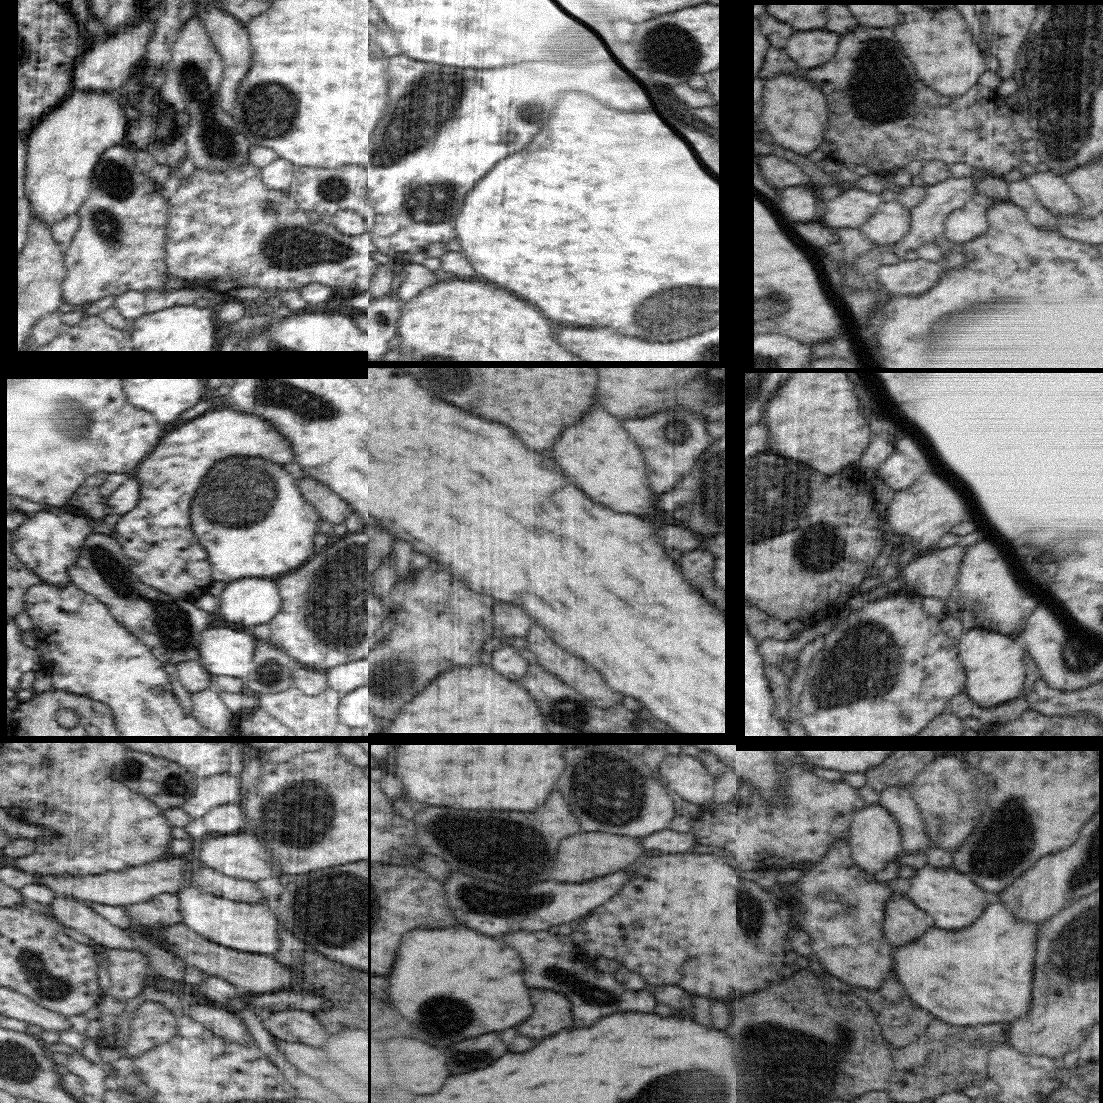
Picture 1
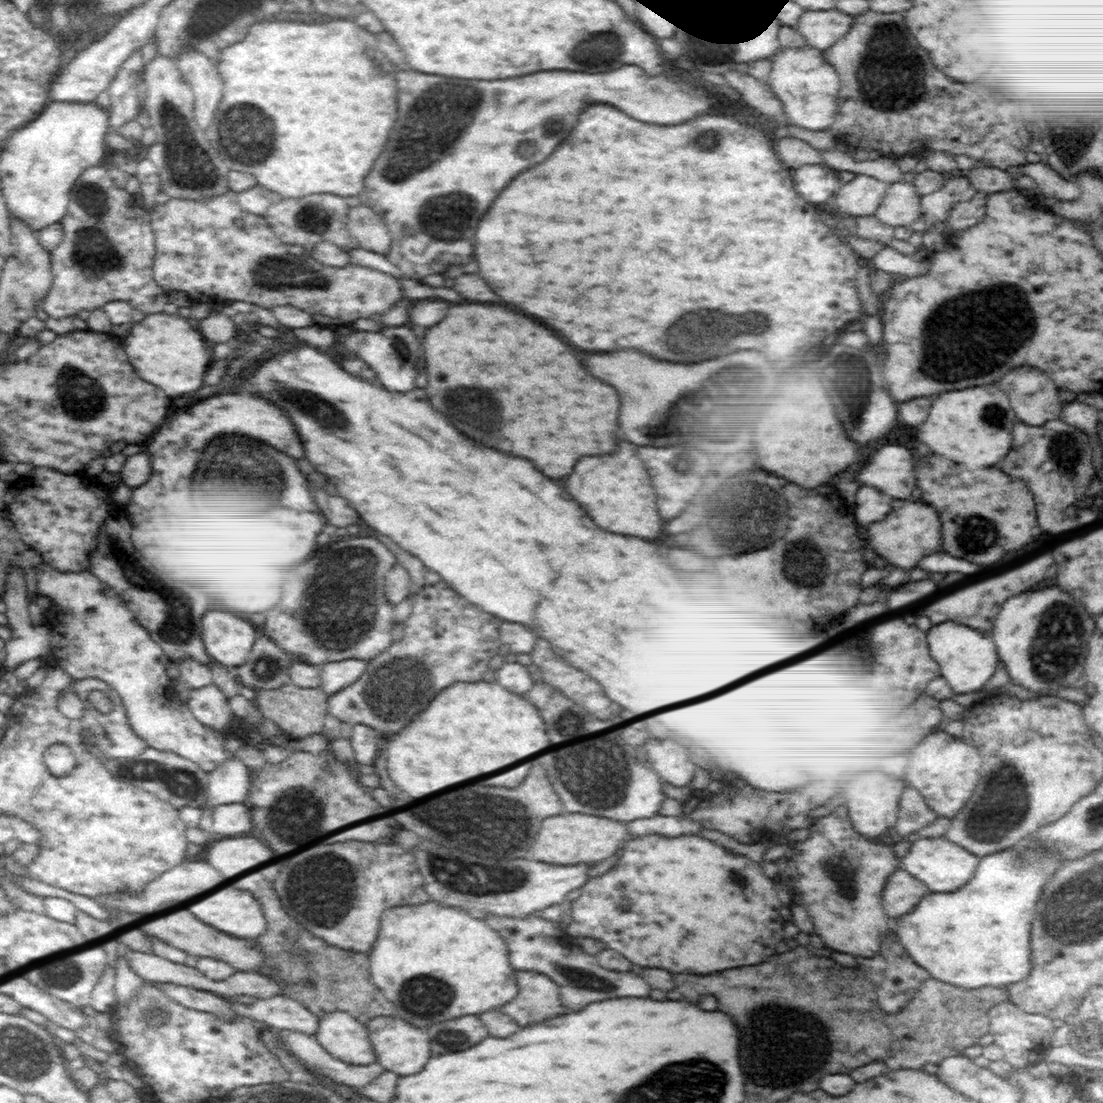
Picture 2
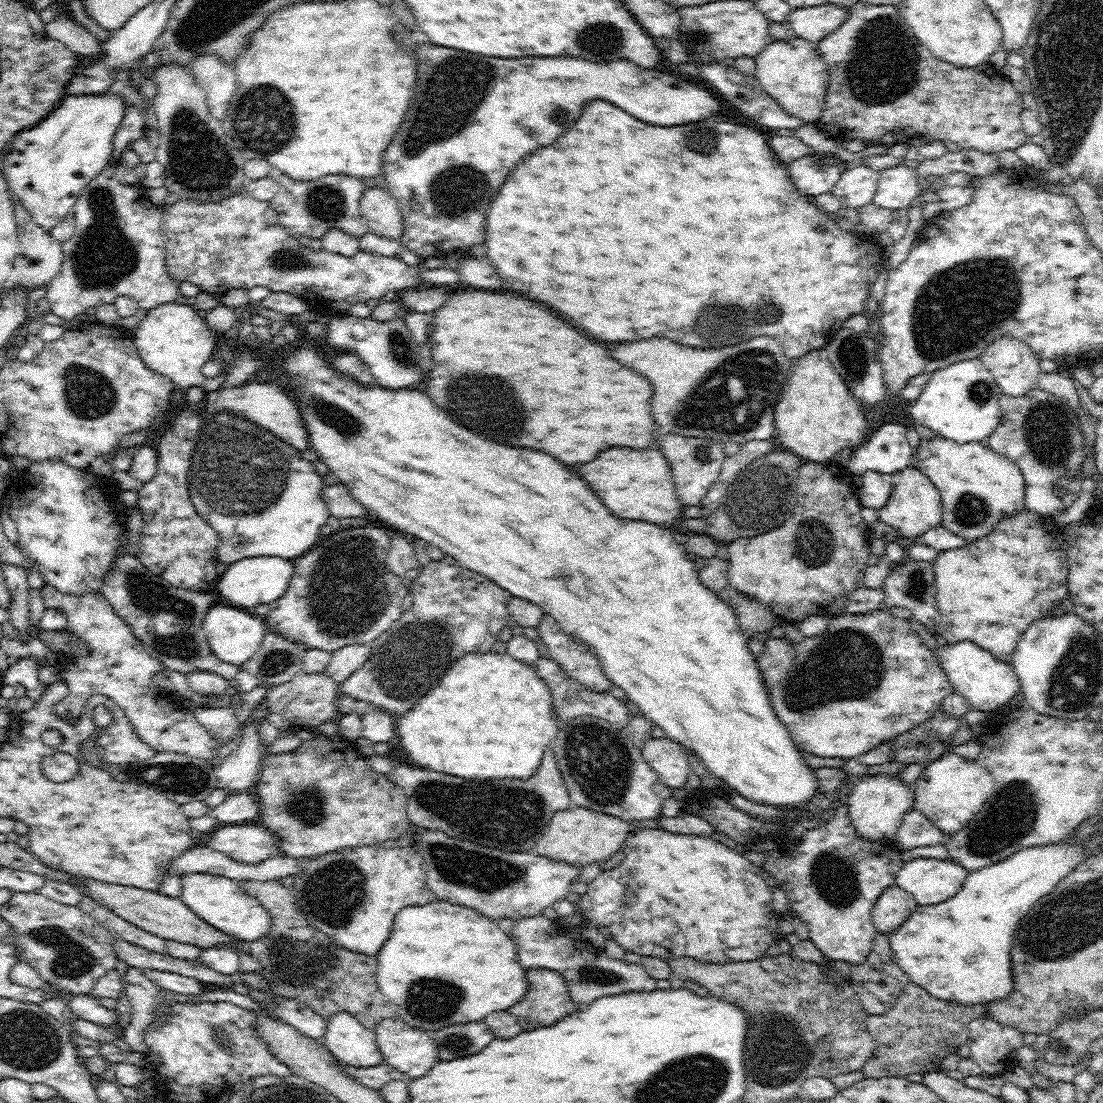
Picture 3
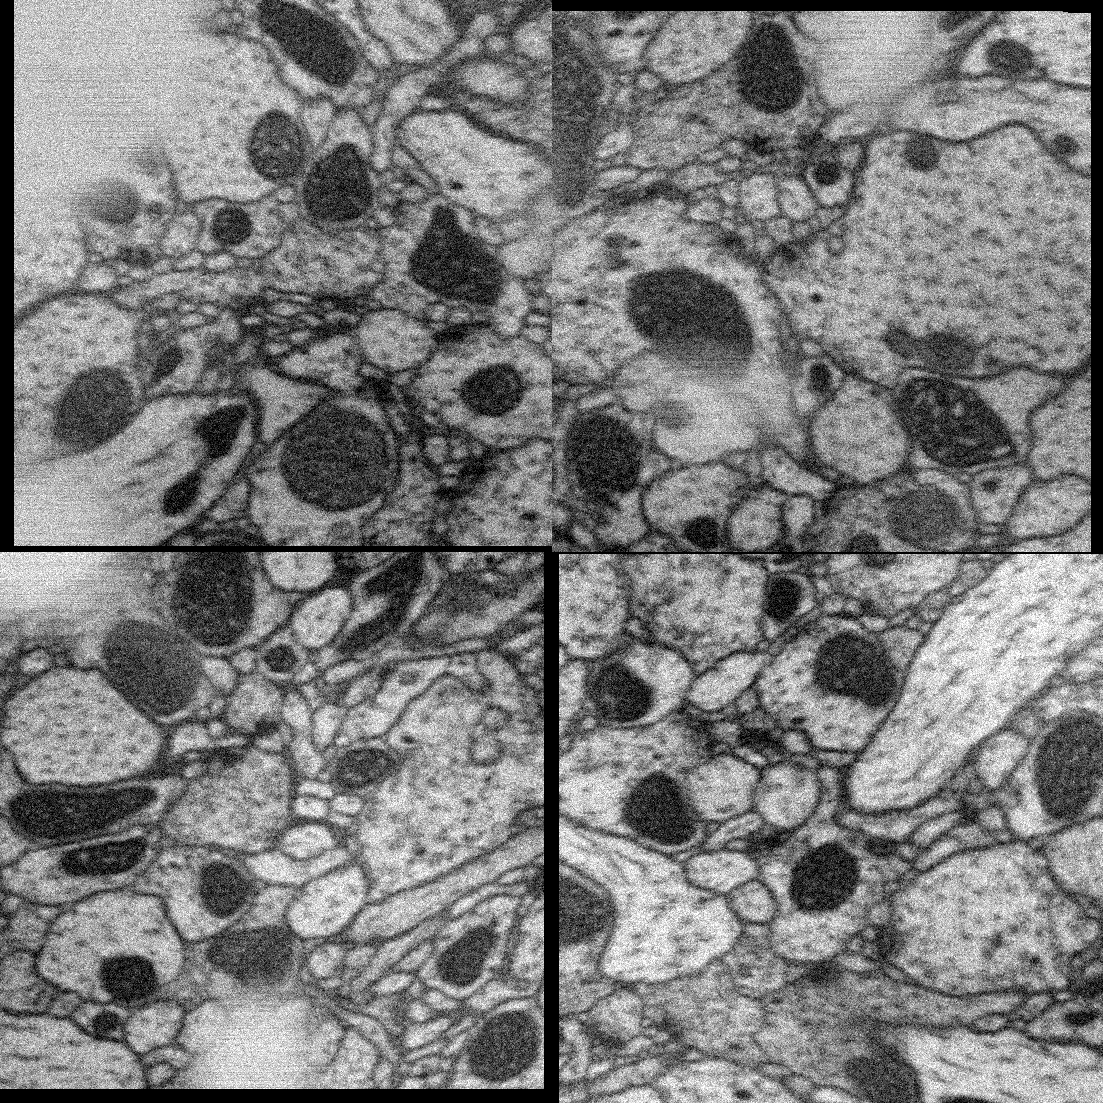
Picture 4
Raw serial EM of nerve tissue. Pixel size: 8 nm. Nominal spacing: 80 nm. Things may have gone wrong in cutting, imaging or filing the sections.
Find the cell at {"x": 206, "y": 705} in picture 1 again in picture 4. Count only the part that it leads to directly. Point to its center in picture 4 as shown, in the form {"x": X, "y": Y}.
{"x": 326, "y": 720}

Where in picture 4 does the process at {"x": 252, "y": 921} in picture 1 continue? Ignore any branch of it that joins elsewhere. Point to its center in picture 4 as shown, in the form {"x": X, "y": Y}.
{"x": 327, "y": 904}

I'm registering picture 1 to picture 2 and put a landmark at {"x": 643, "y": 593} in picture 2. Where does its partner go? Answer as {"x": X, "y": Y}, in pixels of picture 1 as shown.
{"x": 637, "y": 574}

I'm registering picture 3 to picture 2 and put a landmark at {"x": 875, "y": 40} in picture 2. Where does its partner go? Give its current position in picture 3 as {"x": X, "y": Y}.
{"x": 869, "y": 35}

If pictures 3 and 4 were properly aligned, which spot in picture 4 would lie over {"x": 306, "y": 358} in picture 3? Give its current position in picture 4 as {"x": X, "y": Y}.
{"x": 260, "y": 359}

